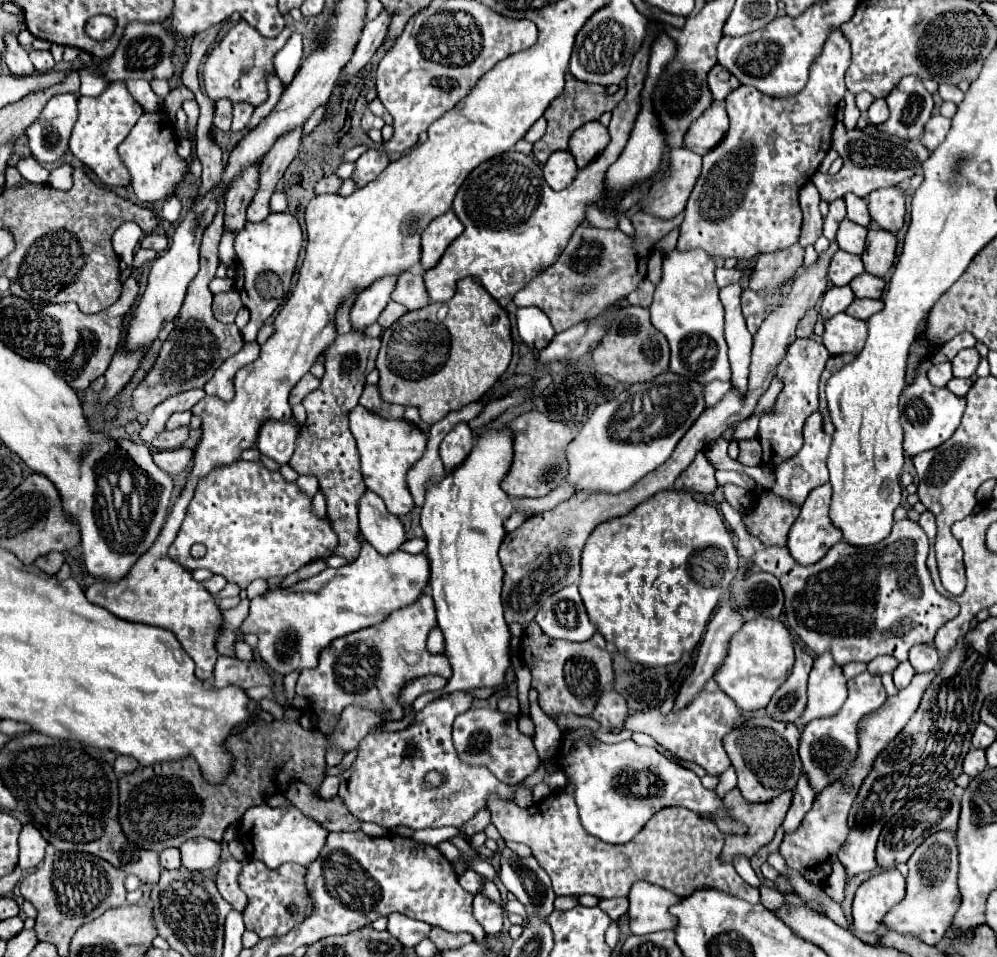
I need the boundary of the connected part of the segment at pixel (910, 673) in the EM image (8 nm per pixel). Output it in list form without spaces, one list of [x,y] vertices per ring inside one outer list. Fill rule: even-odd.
[[[904,661],[904,663],[900,663],[900,665],[896,667],[896,671],[894,671],[892,675],[894,675],[894,685],[896,685],[896,689],[904,689],[904,687],[910,685],[910,681],[912,681],[912,677],[914,677],[914,669],[912,669],[912,665],[910,665],[908,661]]]

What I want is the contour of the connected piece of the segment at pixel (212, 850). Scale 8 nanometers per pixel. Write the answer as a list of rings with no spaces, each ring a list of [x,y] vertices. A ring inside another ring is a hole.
[[[190,839],[180,847],[182,865],[190,871],[214,869],[220,861],[222,845],[212,839]]]

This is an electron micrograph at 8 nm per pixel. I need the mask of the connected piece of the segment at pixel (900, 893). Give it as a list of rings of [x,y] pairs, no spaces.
[[[898,869],[866,879],[852,903],[852,929],[858,933],[876,933],[886,913],[904,899],[904,893],[904,877]]]

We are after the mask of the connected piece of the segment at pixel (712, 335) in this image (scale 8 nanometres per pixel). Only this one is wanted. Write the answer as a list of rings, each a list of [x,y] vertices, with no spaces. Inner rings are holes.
[[[674,249],[666,253],[664,267],[662,267],[662,281],[656,287],[652,305],[648,307],[652,315],[652,325],[660,333],[664,333],[670,343],[670,349],[672,349],[670,371],[672,373],[694,379],[692,373],[700,369],[700,363],[706,357],[708,349],[714,349],[712,345],[716,345],[716,355],[710,361],[710,367],[704,369],[702,373],[696,373],[696,381],[702,385],[708,385],[712,381],[730,381],[730,363],[726,355],[728,347],[724,341],[724,307],[718,297],[714,269],[716,269],[714,259],[704,251],[682,253]],[[708,339],[712,339],[714,343],[710,343]]]

